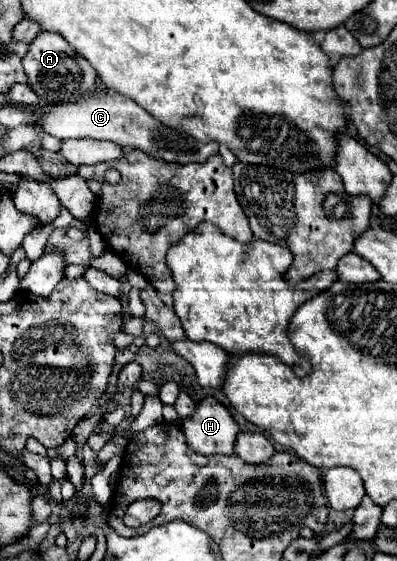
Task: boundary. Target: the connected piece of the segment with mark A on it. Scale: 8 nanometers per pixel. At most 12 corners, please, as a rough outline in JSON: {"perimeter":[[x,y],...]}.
{"perimeter":[[41,32],[23,58],[33,92],[77,100],[95,68],[57,32]]}

